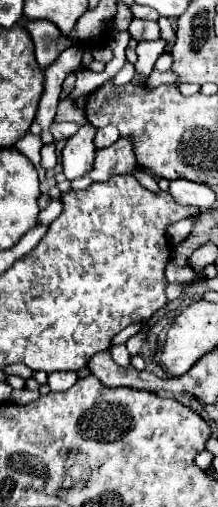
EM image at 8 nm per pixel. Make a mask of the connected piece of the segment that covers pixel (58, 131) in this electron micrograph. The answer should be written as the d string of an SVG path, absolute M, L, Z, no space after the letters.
M70 121L70 123L52 123L52 125L50 125L50 131L52 131L52 135L54 135L54 143L56 143L56 141L62 141L62 139L68 139L68 137L74 135L80 127L82 127L82 125L74 123L74 121Z

